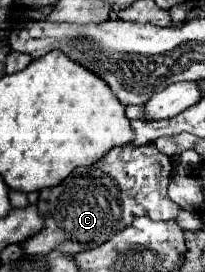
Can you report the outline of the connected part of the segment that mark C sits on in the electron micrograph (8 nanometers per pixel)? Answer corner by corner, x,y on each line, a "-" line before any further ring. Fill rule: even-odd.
153,143
137,149
131,149
129,145
111,149
95,165
79,167
57,187
39,193
37,207
45,217
45,227
23,243
25,253
41,255
49,253
49,249
61,249
61,253
77,255
93,249
93,245
105,243
109,237
131,225
135,217
147,215
155,221
175,219
181,207
167,195
171,173
171,157
163,155

